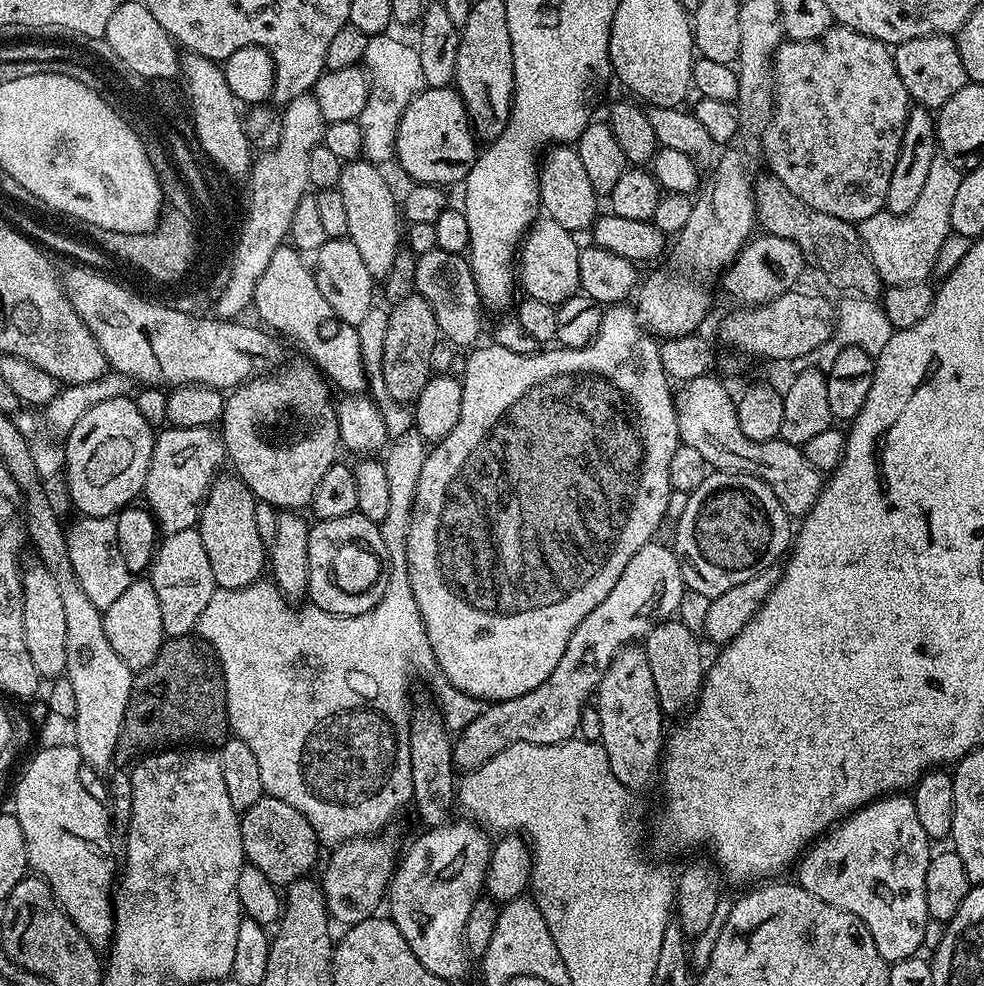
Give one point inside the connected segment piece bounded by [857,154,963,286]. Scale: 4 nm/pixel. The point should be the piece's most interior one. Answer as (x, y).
(903, 250)

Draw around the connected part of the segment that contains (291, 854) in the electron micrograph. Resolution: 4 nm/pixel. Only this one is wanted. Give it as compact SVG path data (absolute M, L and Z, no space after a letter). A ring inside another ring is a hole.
M267 794L240 816L240 833L245 861L262 870L262 874L266 874L266 878L277 886L305 879L322 851L320 839L306 817L294 810L290 802L282 802L282 798Z

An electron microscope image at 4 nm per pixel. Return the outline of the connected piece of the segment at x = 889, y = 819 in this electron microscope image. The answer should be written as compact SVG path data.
M888 794L881 799L873 800L872 803L864 805L863 808L859 808L852 815L845 816L831 831L821 835L801 855L798 861L798 869L800 868L798 883L800 887L806 889L810 894L814 894L814 898L822 898L822 902L830 902L830 906L838 906L838 910L846 910L850 914L862 918L862 922L866 922L866 930L870 930L870 938L874 938L874 946L878 946L878 954L882 954L882 958L888 961L889 965L894 965L899 960L905 960L906 958L917 955L924 948L926 926L930 919L926 910L926 866L930 866L933 855L933 845L929 841L926 830L922 830L922 826L918 822L918 814L914 811L914 802L912 801L911 795Z

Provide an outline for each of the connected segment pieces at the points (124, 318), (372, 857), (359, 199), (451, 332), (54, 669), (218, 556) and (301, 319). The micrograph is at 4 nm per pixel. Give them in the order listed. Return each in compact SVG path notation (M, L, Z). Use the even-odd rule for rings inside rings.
M77 262L71 266L62 272L62 287L69 302L95 334L109 367L129 381L137 380L140 386L208 384L211 388L232 390L257 371L254 356L267 357L272 348L269 333L259 327L219 318L199 320L199 315L181 312L164 302L155 304L131 292L103 271Z
M373 834L371 836L355 836L353 840L346 840L331 849L332 857L328 860L328 869L322 875L322 887L324 889L324 901L328 907L329 917L343 926L351 926L370 919L377 915L376 908L385 903L388 895L388 886L392 883L392 873L395 872L398 863L398 851L392 840L387 840L384 834Z
M357 158L343 165L338 183L342 202L346 202L346 226L348 236L358 246L358 254L373 281L382 282L394 266L394 258L402 245L402 216L398 211L398 196L392 193L388 180L368 158Z
M434 248L417 255L415 291L434 310L438 318L440 335L453 345L456 350L468 350L477 343L480 336L480 308L482 301L478 294L478 286L474 282L472 266L467 255L459 252L447 252L441 248ZM476 340L476 341L475 341Z
M34 562L23 569L22 582L22 630L26 634L26 650L30 650L30 662L41 678L60 678L65 675L66 617L61 593L54 575L41 562Z
M235 474L221 475L212 481L210 501L216 508L229 512L228 520L201 519L198 531L202 546L206 546L206 558L210 558L210 570L221 588L245 588L261 579L266 568L266 545L258 538L258 522L254 522L254 510L258 503L252 491Z
M291 246L274 250L274 258L270 258L270 266L266 266L266 274L262 274L256 287L254 309L260 315L259 323L301 344L312 359L309 361L320 368L337 389L340 387L341 393L363 393L366 375L356 325L342 322L338 314L330 310L330 302L326 302L322 290L318 290L313 269L309 265L307 268L304 260L305 257Z

